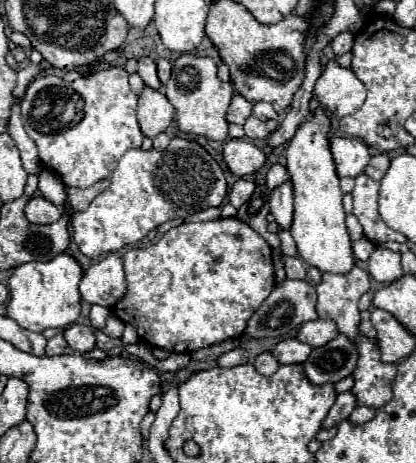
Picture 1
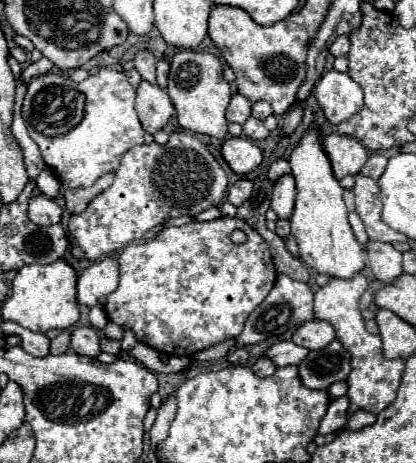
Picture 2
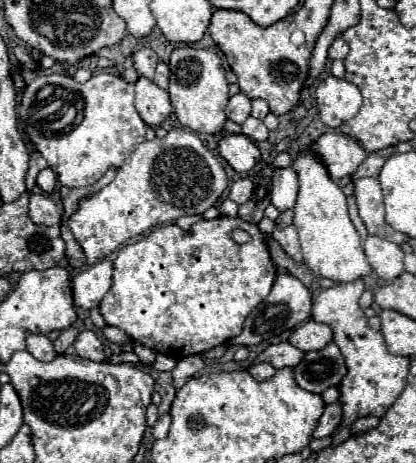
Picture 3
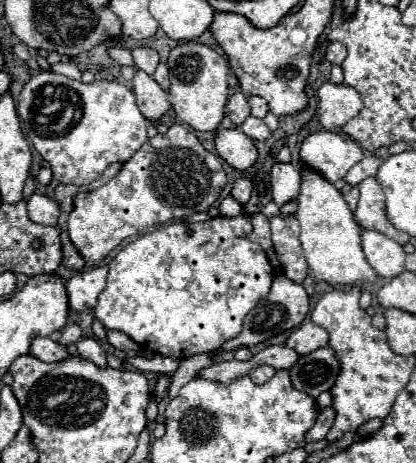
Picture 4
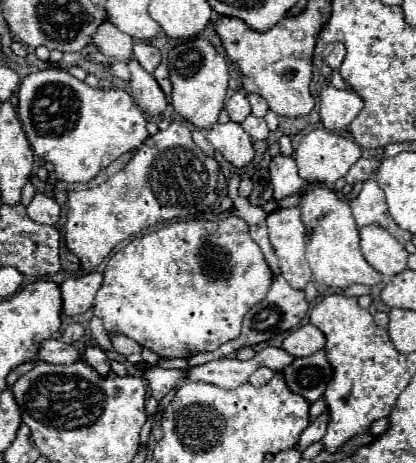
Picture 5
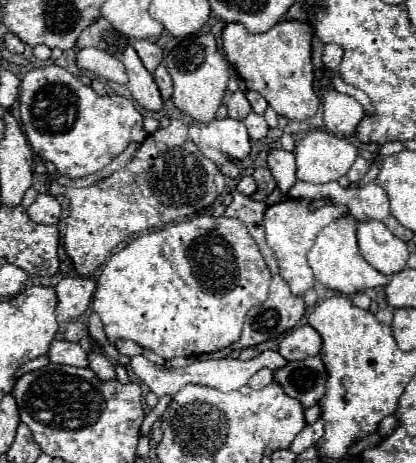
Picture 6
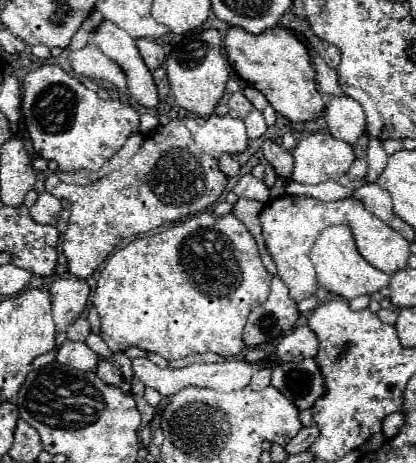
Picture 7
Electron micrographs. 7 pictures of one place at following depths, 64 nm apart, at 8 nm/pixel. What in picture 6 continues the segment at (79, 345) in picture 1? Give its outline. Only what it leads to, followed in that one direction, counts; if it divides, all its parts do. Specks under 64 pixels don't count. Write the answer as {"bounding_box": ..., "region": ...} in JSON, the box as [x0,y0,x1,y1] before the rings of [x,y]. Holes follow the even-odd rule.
{"bounding_box":[88,352,116,382],"region":[[[90,352],[88,360],[90,360],[90,370],[96,372],[96,376],[98,376],[100,380],[108,382],[108,380],[114,380],[114,378],[116,378],[114,364],[110,364],[110,360],[108,360],[104,354],[100,354],[100,352]]]}

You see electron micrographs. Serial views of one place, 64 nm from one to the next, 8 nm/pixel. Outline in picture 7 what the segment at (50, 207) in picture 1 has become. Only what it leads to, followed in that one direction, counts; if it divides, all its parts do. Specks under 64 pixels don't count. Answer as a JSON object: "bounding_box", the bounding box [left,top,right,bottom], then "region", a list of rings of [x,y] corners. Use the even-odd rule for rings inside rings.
{"bounding_box":[30,192,62,224],"region":[[[48,192],[40,194],[36,204],[30,208],[30,216],[38,222],[38,224],[56,224],[58,222],[58,214],[60,214],[62,206],[60,200]]]}

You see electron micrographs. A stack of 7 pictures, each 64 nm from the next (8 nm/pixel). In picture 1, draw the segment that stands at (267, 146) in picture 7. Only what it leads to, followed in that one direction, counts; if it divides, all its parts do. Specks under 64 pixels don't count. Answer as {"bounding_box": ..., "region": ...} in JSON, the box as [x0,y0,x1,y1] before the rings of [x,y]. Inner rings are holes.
{"bounding_box":[270,182,292,228],"region":[[[284,182],[274,188],[270,196],[270,212],[274,214],[278,228],[290,228],[292,224],[292,182]]]}

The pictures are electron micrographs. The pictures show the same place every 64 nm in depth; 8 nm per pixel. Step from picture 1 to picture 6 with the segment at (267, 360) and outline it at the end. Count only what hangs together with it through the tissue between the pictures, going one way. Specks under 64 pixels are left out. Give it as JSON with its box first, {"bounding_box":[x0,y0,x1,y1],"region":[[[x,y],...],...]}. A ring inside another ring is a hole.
{"bounding_box":[250,368,274,388],"region":[[[262,368],[262,370],[258,370],[258,372],[250,378],[250,386],[252,386],[252,388],[264,388],[264,386],[268,386],[272,380],[274,380],[272,370],[270,370],[270,368]]]}

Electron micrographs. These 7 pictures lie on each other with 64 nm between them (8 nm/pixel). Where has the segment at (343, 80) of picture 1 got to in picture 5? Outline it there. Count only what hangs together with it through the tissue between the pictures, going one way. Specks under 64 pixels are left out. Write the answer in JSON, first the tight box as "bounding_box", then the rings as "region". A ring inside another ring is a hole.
{"bounding_box":[320,86,364,132],"region":[[[328,86],[320,92],[320,118],[326,130],[344,132],[364,108],[362,98],[354,90],[338,90]]]}

